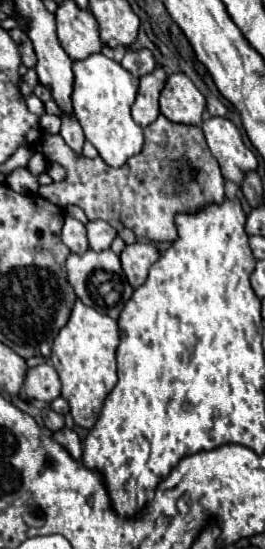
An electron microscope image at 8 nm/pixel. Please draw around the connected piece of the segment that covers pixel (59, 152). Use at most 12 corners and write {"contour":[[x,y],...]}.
{"contour":[[159,116],[123,166],[37,150],[65,168],[39,196],[137,238],[175,240],[175,214],[223,202],[199,126]]}

